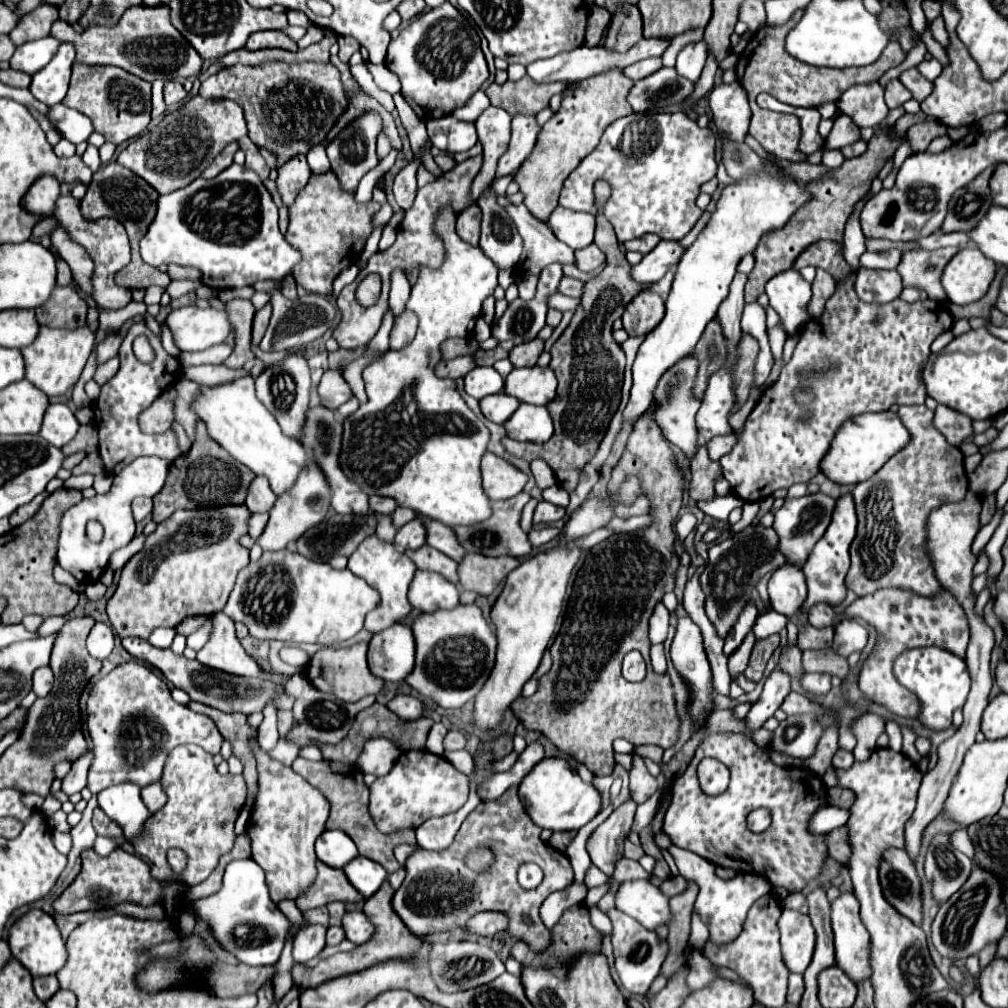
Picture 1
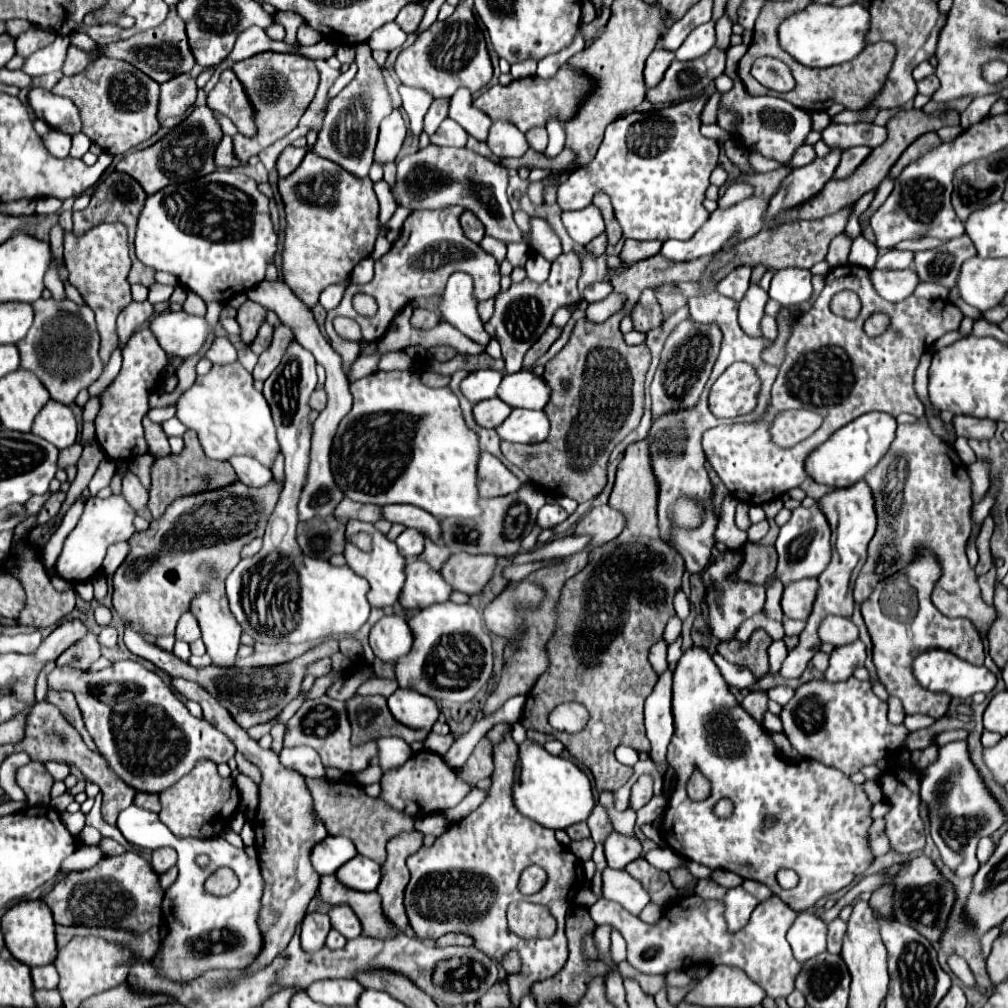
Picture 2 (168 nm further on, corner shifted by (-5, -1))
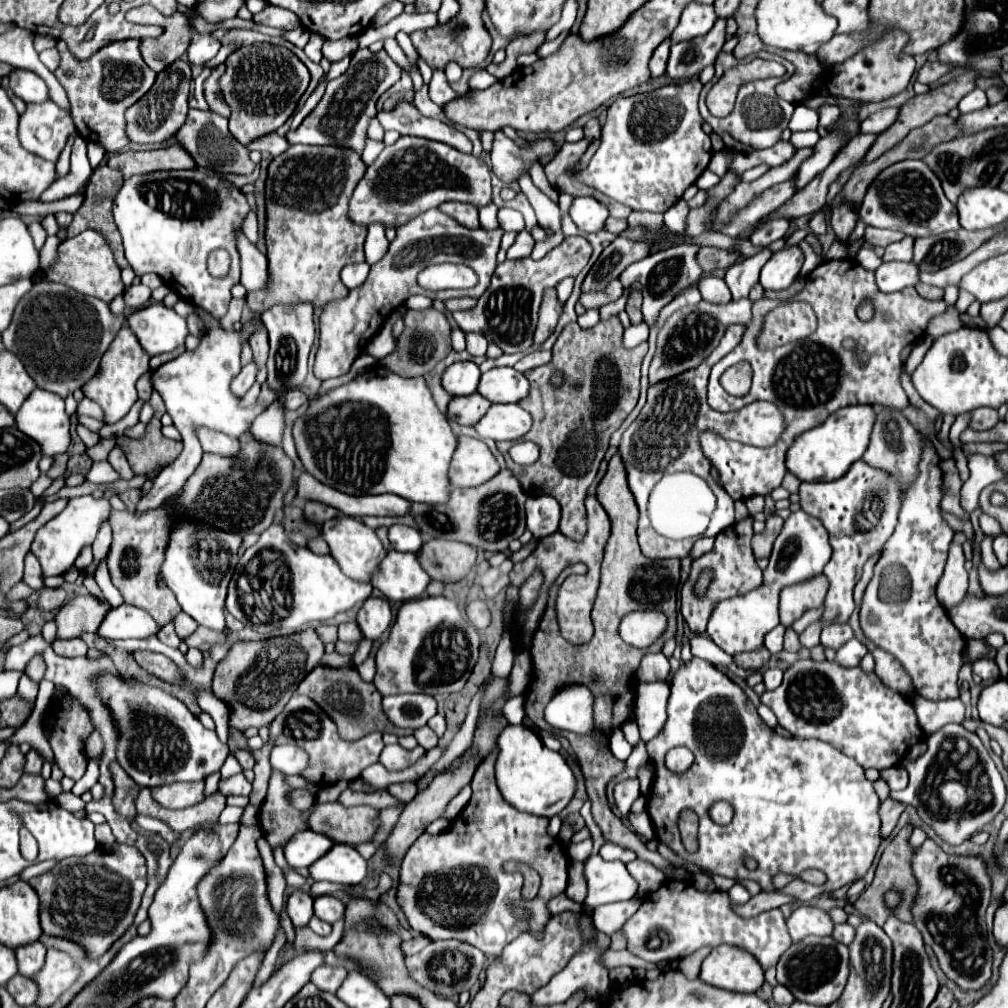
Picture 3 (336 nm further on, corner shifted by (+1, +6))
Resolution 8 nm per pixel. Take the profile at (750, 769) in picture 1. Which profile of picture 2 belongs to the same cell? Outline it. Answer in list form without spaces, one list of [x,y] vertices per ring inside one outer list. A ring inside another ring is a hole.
[[[689,646],[677,662],[673,672],[673,718],[675,734],[671,738],[667,760],[677,772],[677,782],[669,798],[669,806],[659,822],[659,834],[663,842],[673,848],[679,856],[695,860],[713,870],[729,870],[741,878],[757,880],[771,888],[785,904],[793,910],[803,912],[811,908],[819,898],[829,896],[845,886],[849,886],[855,876],[867,870],[873,856],[867,846],[867,828],[871,826],[867,800],[861,786],[853,784],[849,776],[835,768],[827,768],[815,760],[801,760],[799,764],[787,764],[777,756],[773,740],[763,732],[763,728],[739,706],[735,696],[727,690],[729,684],[719,674],[711,654],[703,646]],[[693,766],[711,782],[711,794],[703,802],[695,802],[687,796],[687,780]],[[719,798],[729,798],[733,802],[733,814],[729,818],[715,816],[713,808]],[[763,816],[775,816],[777,822],[771,828],[763,828]],[[779,868],[791,868],[799,876],[799,884],[791,890],[783,890],[775,874]]]

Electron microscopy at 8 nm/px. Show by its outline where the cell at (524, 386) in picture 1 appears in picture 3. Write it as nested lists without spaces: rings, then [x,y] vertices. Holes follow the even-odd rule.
[[[497,367],[481,375],[477,393],[491,403],[517,403],[529,393],[529,381],[513,367]]]

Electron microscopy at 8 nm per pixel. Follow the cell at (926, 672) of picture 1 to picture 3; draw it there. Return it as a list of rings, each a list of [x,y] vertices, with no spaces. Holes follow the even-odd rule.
[[[981,659],[977,663],[973,663],[973,671],[981,677],[981,679],[1001,679],[1001,673],[999,673],[999,667],[995,661],[991,659]]]

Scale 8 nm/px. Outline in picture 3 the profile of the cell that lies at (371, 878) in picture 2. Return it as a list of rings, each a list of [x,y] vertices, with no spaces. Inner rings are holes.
[[[335,843],[313,867],[309,867],[309,875],[313,881],[357,885],[367,875],[367,861],[353,847]]]

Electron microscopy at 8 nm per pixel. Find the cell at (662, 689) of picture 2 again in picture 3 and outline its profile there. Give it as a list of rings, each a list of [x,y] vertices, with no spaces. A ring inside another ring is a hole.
[[[665,681],[637,685],[633,711],[639,723],[643,741],[651,741],[663,729],[667,719],[667,713],[665,713],[667,697],[669,697],[669,685]]]

